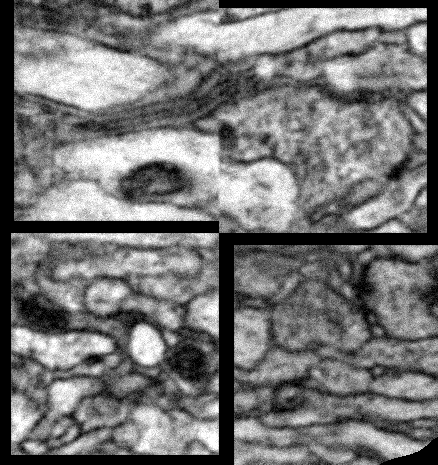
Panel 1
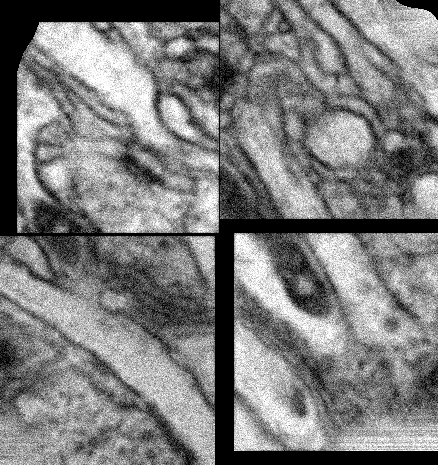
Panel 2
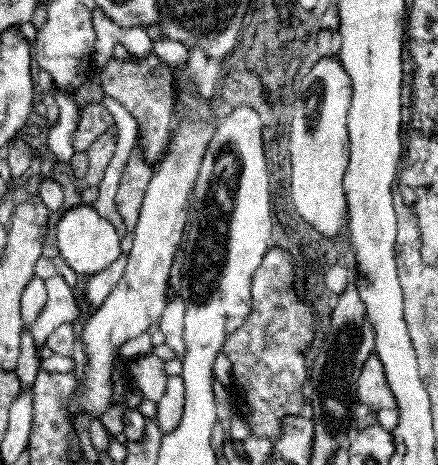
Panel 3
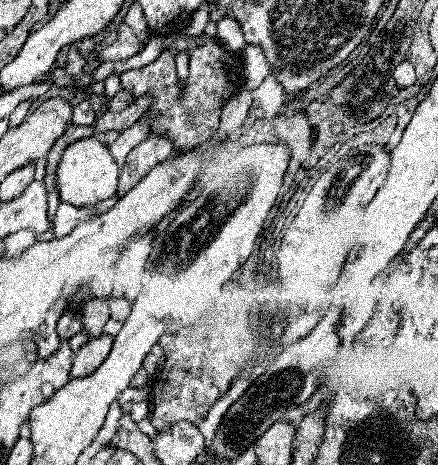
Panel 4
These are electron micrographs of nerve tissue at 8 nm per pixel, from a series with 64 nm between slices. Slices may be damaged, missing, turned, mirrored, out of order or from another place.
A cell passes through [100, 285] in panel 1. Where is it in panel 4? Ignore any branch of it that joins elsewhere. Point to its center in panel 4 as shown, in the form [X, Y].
[118, 121]

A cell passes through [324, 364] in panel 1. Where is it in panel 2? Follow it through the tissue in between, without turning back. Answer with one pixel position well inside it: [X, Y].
[325, 49]

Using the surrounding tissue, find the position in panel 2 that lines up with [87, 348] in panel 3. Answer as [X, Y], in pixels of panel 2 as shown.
[259, 60]

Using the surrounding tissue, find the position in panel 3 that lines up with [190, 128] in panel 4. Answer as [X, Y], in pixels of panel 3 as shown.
[153, 154]

